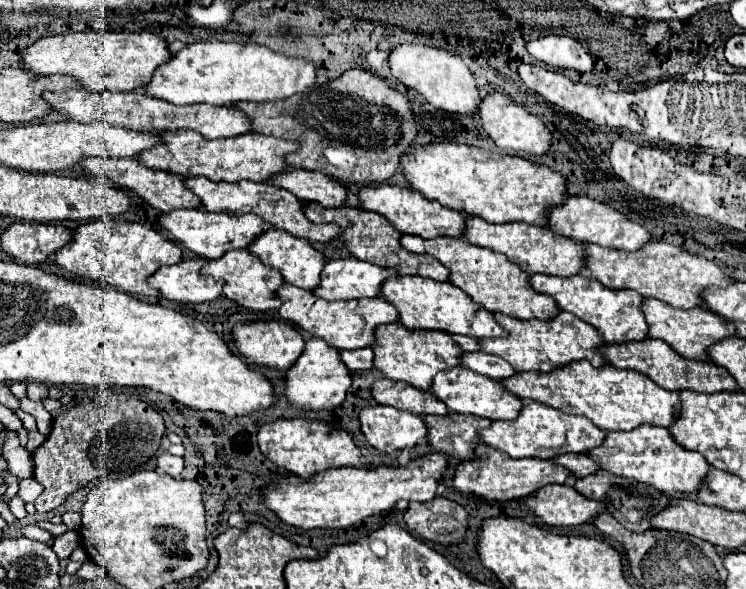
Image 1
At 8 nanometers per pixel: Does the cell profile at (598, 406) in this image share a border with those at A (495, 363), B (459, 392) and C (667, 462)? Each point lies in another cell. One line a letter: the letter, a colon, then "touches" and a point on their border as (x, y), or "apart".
A: touches (508, 377)
B: touches (510, 391)
C: touches (638, 426)

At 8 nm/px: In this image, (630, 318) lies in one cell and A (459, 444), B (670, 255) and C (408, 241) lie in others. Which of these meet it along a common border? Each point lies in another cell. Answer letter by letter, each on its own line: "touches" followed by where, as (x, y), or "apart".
A: apart
B: touches (614, 288)
C: touches (543, 293)

